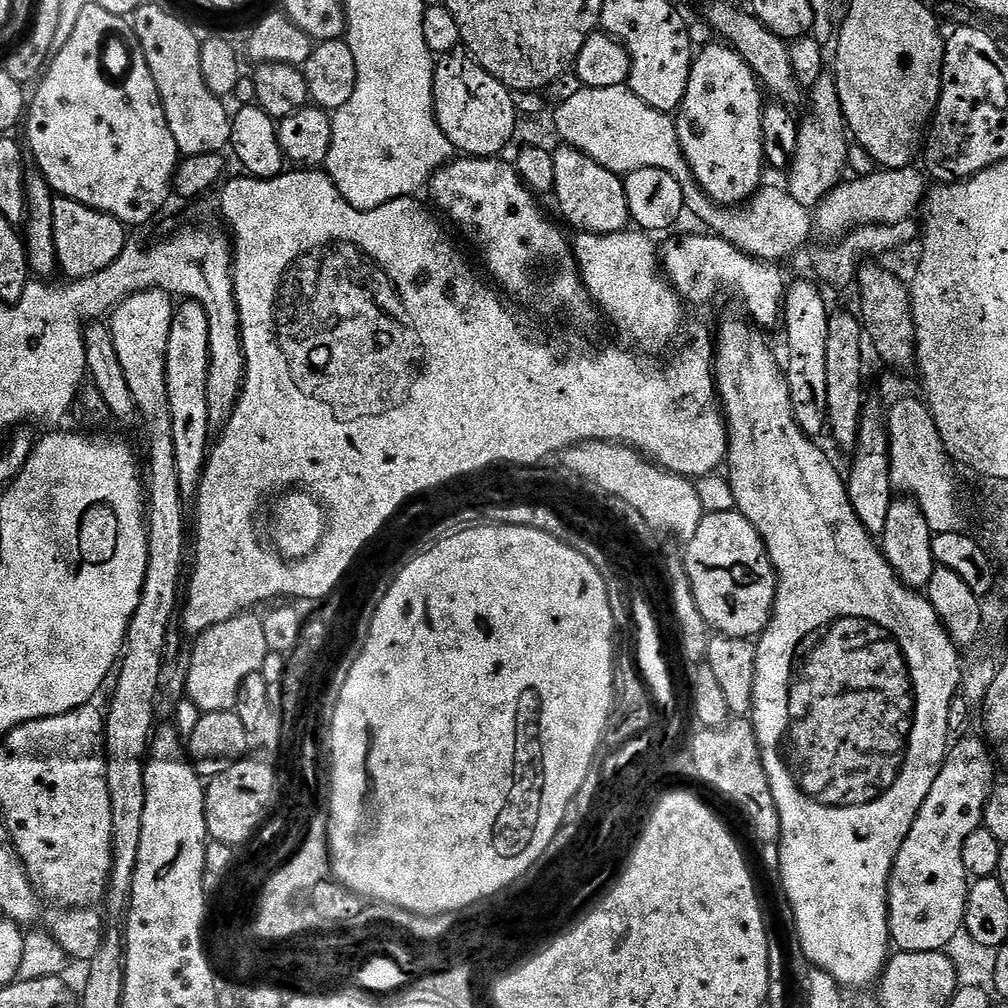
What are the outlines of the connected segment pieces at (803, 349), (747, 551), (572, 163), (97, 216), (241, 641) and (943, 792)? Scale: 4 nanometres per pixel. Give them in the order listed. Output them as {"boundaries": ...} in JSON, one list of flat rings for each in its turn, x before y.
{"boundaries":[[[794,284,787,287,782,305,782,328,788,339,788,364,783,365,784,377,790,386,790,406,794,410,794,422,810,437,825,435,828,426,826,406,826,338,830,307,820,293,821,285]],[[735,510,710,512,704,515,685,548,684,573,709,629,721,636,759,637,768,627,776,601,776,571,758,530]],[[568,145,553,151,554,197,565,218,577,231,592,234,612,234,627,229,631,216,623,179,594,162,584,152]],[[56,196,52,201,52,217,56,262,59,271,68,275,65,277,81,280,98,274,98,270,106,270,106,266,110,266,110,262,114,262,122,253,126,243,126,228,110,214,65,196]],[[244,612,222,623,216,623,201,633,185,673,186,693,201,713,226,712,235,709,237,694,244,678,262,670,269,651,264,635,264,626,259,615]],[[967,734,961,735,959,737,961,740,958,741,957,744,955,741,955,743,949,747,944,758,944,764,940,768,938,778,934,778,934,786,930,786,930,794,926,794,926,802,922,802,922,810,918,810,918,814,910,826,910,834,906,834,906,838,898,850,898,858,894,862,892,873,888,879,888,935,891,943,901,952,943,952,949,947,947,944,950,943,956,935,961,935,964,926,964,911,966,910,966,898,968,897,970,877,966,866,962,866,962,846,966,843,966,838,983,825,984,807,998,780,998,777,996,777,998,764,994,759,994,753,991,747,989,747,979,735,977,735,978,737,966,735]]]}

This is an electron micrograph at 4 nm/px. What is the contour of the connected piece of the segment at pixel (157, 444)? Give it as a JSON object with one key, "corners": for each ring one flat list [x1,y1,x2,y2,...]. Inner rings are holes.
{"corners":[[145,288,141,292,135,292,132,296,128,296,121,302,121,304,117,304,115,308,112,309,110,313,110,327,112,330,112,337,114,338,114,350,118,350,118,362,122,362,122,374,126,374,126,386,130,386,130,394,134,398,134,402,136,403,136,407,138,409,139,415,144,415,146,419,148,419,148,464,146,460,146,527,148,529,148,565,146,566,146,578,144,579,144,585,142,586,142,594,140,595,140,601,138,602,138,610,134,610,134,618,130,618,130,622,128,623,128,633,126,634,126,638,124,639,124,646,122,649,122,655,118,661,118,671,115,673,114,681,116,680,116,689,112,692,112,701,109,702,108,708,106,707,106,719,104,721,104,761,106,762,106,786,110,790,110,822,112,823,112,869,110,870,110,874,108,875,108,886,106,889,106,901,108,900,108,908,112,912,116,912,123,909,125,906,132,903,132,883,134,882,134,870,136,869,136,863,138,862,138,842,142,838,142,810,146,810,146,786,144,785,144,765,146,763,146,757,150,752,150,741,154,735,154,723,152,724,152,715,156,712,156,694,158,698,158,693,162,688,162,677,165,675,164,672,164,660,166,661,166,653,164,651,164,647,166,646,166,638,168,637,168,633,170,631,170,627,172,625,172,614,177,613,178,610,178,596,176,600,176,590,180,584,182,584,182,576,180,580,180,570,182,568,182,564,186,562,186,552,184,556,184,506,186,504,185,499,180,494,180,487,178,486,178,472,176,470,176,463,174,462,174,438,172,437,172,415,170,414,170,406,168,405,168,379,166,378,166,346,168,345,168,339,170,338,170,326,172,325,172,314,174,311,174,300,169,293,164,292,161,288]]}

